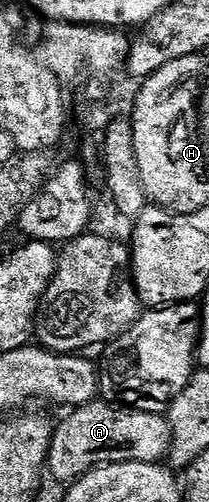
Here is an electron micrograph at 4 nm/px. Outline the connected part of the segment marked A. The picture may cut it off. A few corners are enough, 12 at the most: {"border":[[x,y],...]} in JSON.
{"border":[[94,401],[56,424],[48,474],[62,485],[105,463],[158,463],[158,412]]}

